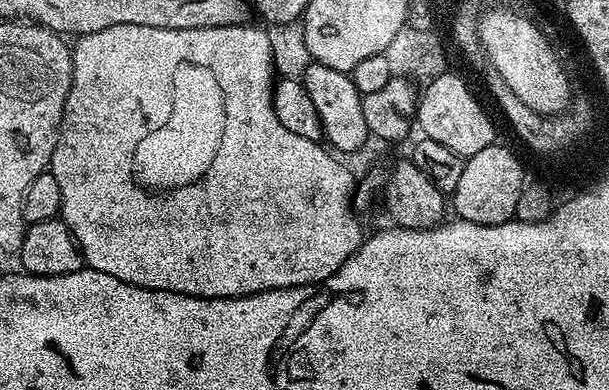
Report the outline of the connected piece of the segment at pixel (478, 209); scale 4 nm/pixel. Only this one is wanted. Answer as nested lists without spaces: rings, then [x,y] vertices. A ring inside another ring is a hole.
[[[501,143],[482,147],[478,155],[467,158],[458,179],[458,187],[450,195],[450,205],[456,208],[455,216],[461,221],[479,225],[497,225],[513,220],[518,207],[518,195],[526,183],[520,161]]]

